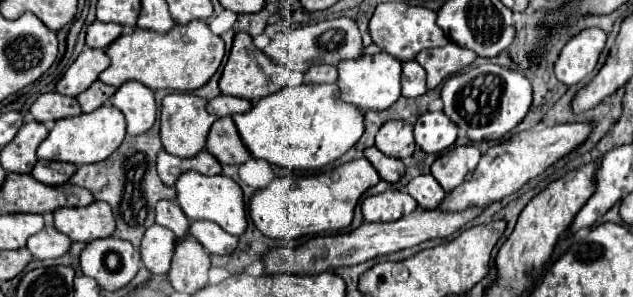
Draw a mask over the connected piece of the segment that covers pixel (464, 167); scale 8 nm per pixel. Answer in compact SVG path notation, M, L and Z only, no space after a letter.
M453 146L451 150L437 156L431 166L431 174L445 192L451 192L453 188L457 188L457 184L463 184L469 178L473 168L477 168L479 160L481 152L477 146Z

